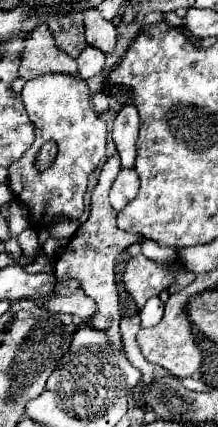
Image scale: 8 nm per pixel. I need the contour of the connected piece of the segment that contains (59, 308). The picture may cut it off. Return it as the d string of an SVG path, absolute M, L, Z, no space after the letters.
M82 291L70 295L70 297L56 297L56 295L50 295L48 301L44 303L44 307L48 307L52 313L68 313L68 315L74 315L78 317L80 321L90 321L96 313L96 303L86 297Z

